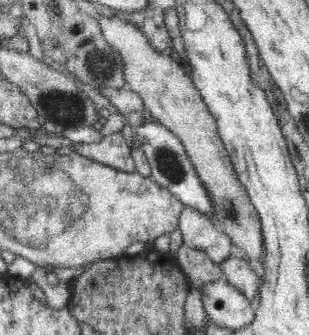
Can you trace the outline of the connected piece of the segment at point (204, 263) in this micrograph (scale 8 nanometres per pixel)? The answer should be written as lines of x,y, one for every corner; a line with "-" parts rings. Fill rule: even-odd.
182,245
176,259
185,271
190,285
200,293
203,285
217,282
220,278
223,278
222,266
213,263
203,251
188,249

